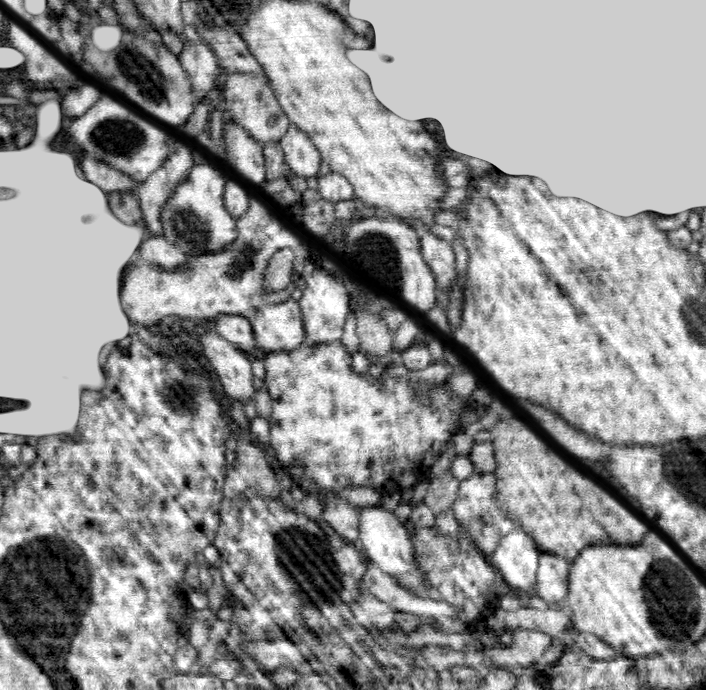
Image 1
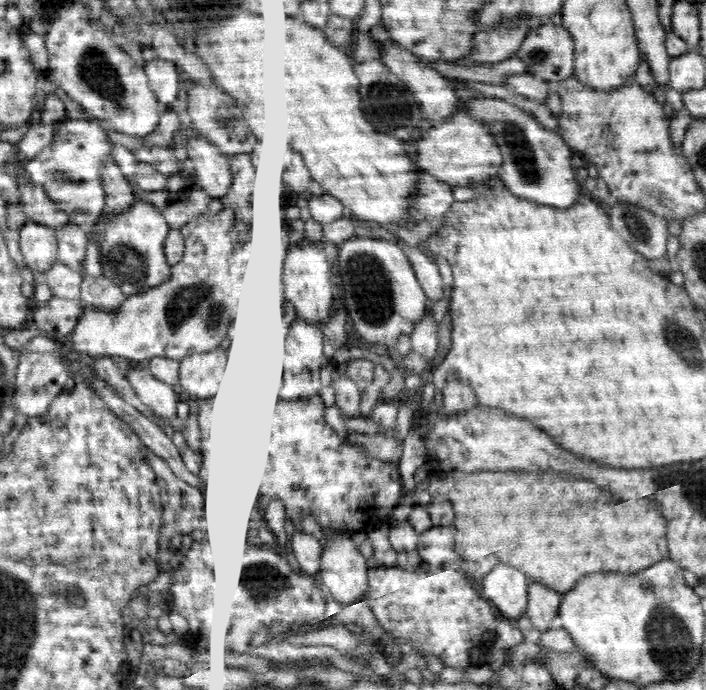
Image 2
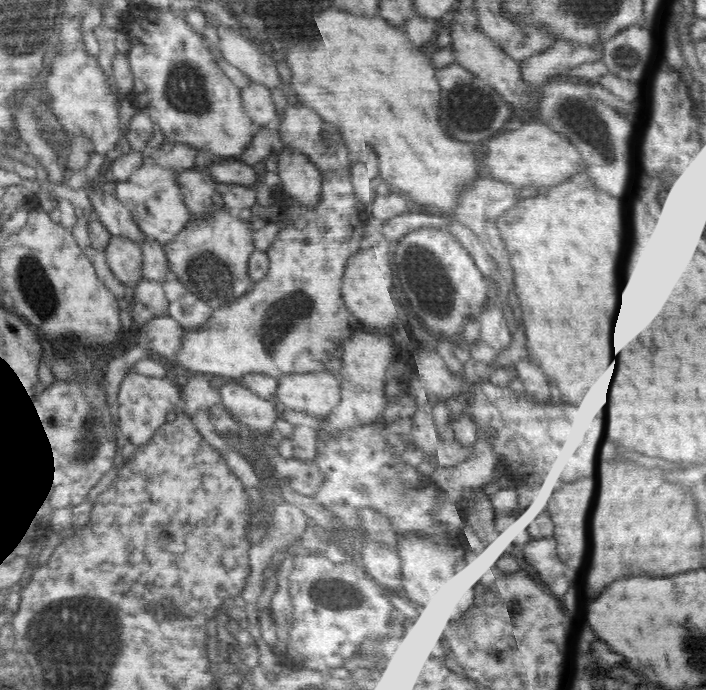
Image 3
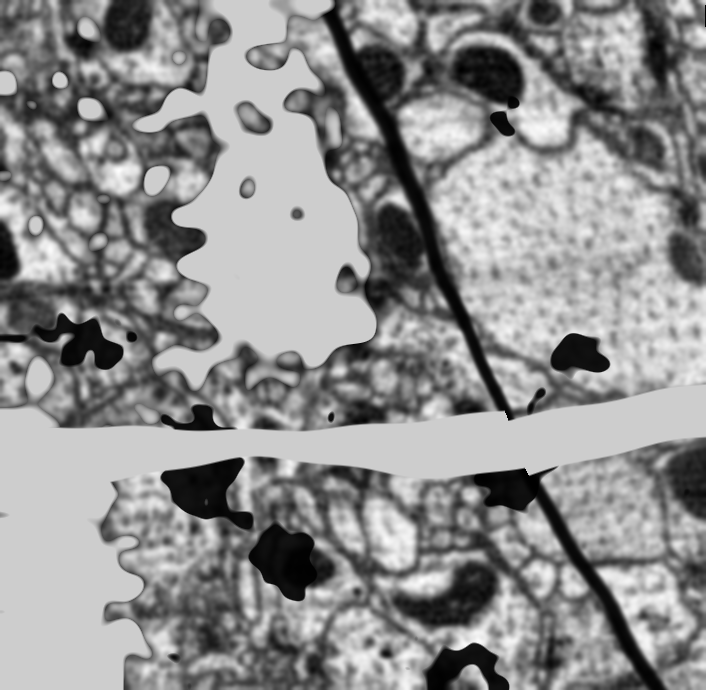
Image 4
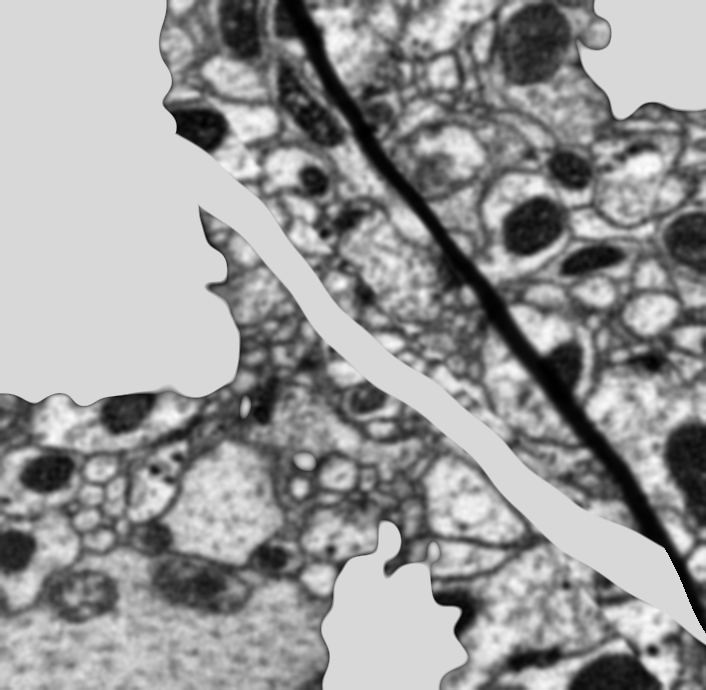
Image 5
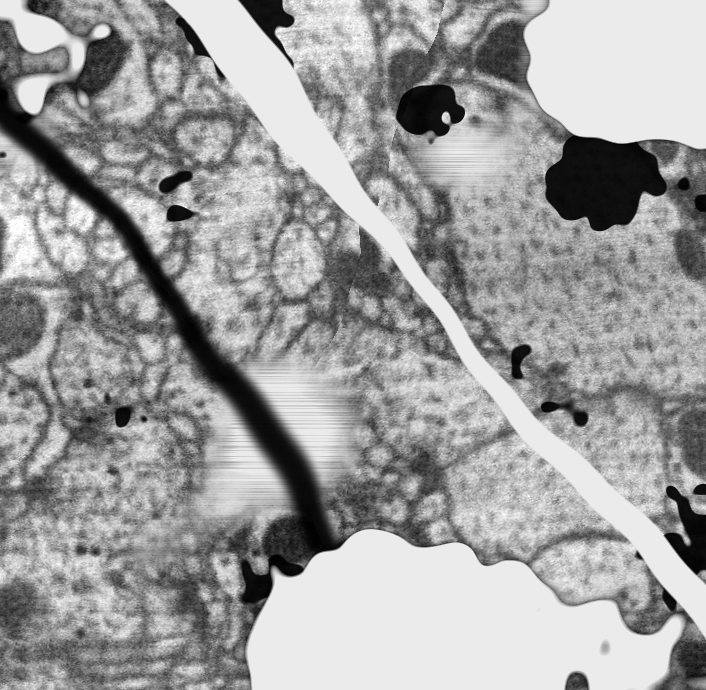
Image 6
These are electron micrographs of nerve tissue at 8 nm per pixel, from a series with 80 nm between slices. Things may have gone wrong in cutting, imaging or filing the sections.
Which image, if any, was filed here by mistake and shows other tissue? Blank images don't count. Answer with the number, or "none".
5

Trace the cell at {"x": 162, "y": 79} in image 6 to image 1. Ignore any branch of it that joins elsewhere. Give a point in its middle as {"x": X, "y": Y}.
{"x": 201, "y": 64}

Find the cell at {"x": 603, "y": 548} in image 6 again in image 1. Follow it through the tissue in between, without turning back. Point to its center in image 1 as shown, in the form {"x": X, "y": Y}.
{"x": 658, "y": 597}

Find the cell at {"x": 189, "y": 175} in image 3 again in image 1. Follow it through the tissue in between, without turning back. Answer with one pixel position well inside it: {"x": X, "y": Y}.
{"x": 153, "y": 194}

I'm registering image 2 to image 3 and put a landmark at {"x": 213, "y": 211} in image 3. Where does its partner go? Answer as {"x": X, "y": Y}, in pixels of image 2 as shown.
{"x": 125, "y": 193}

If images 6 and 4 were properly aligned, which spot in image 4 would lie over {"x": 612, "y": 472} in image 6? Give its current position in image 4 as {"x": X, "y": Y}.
{"x": 612, "y": 516}

